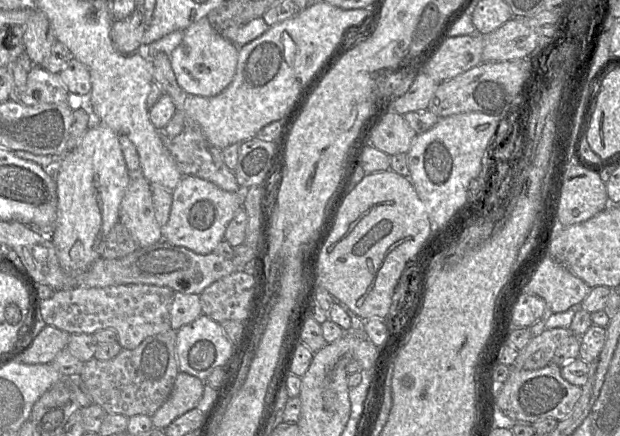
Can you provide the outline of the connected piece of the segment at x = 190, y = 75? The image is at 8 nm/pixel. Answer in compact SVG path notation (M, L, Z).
M208 17L193 22L183 32L180 44L170 54L170 64L178 85L188 94L213 97L232 82L237 67L239 47L218 34Z

